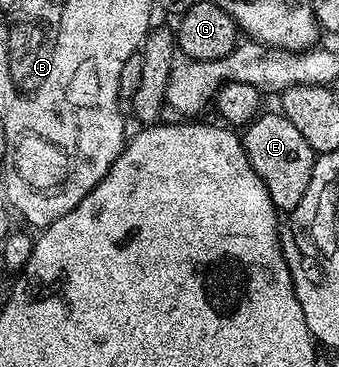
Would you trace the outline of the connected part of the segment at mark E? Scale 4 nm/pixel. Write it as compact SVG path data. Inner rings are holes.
M276 110L268 111L258 115L244 128L243 142L247 157L251 161L251 169L255 169L263 185L267 185L271 201L278 212L288 213L297 208L299 201L303 201L303 193L307 193L307 185L311 185L315 152L285 115Z

